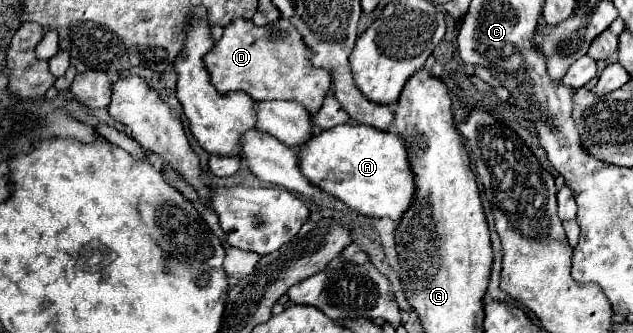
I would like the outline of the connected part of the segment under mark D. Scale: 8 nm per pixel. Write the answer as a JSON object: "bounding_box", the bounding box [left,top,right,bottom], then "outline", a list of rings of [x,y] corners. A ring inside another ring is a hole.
{"bounding_box":[205,17,331,113],"outline":[[[283,17],[277,23],[263,27],[257,27],[249,19],[235,19],[207,53],[205,65],[211,73],[211,83],[219,93],[245,91],[255,101],[299,101],[307,111],[315,113],[321,109],[321,103],[331,89],[331,73],[313,67],[311,57],[313,53],[303,45],[295,25]]]}

